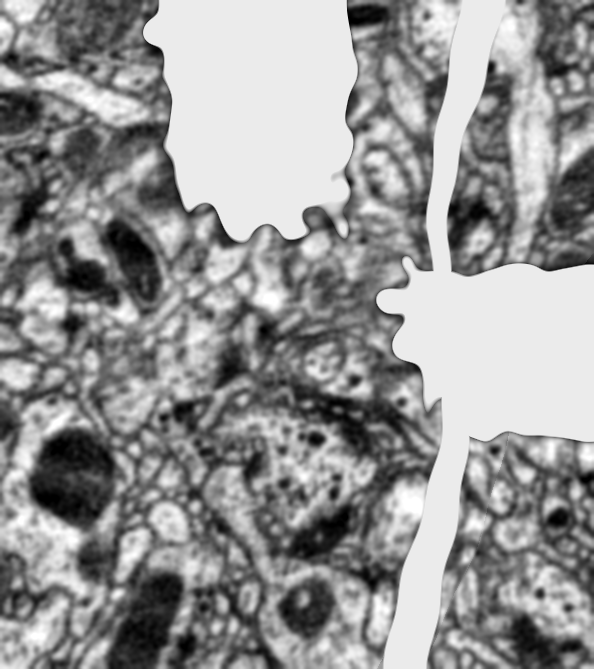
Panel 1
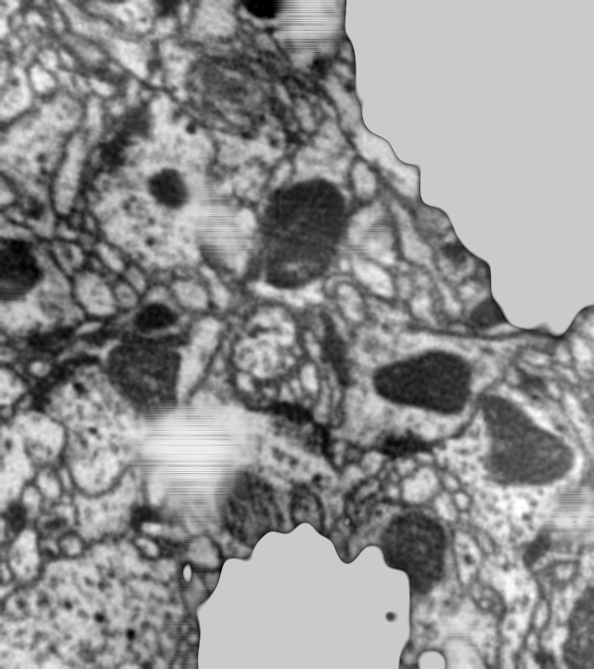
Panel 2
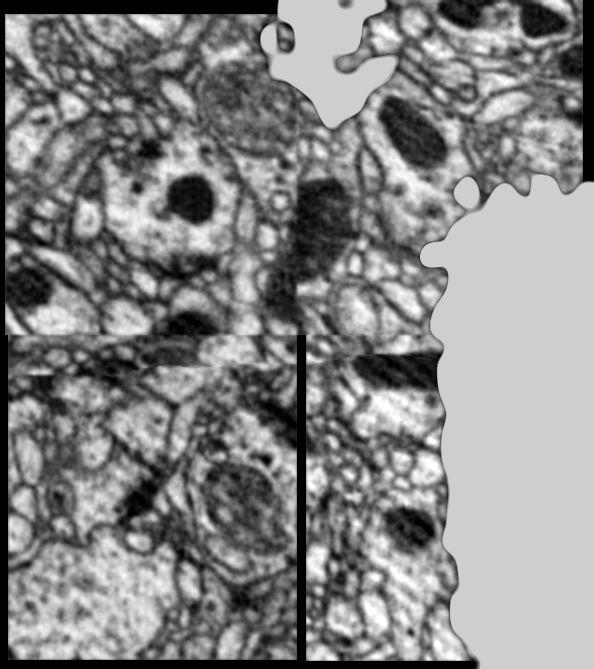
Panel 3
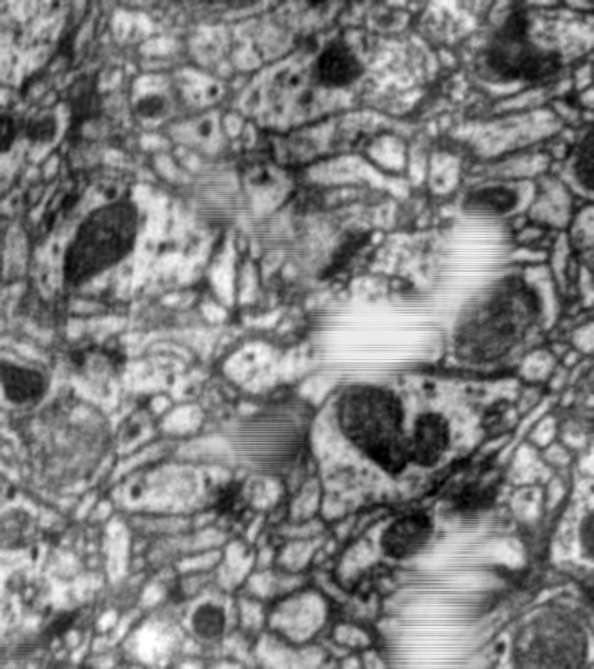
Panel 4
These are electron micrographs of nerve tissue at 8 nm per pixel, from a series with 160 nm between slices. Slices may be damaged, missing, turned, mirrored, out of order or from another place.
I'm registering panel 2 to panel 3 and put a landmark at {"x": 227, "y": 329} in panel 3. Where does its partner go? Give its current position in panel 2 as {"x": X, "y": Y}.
{"x": 203, "y": 314}

